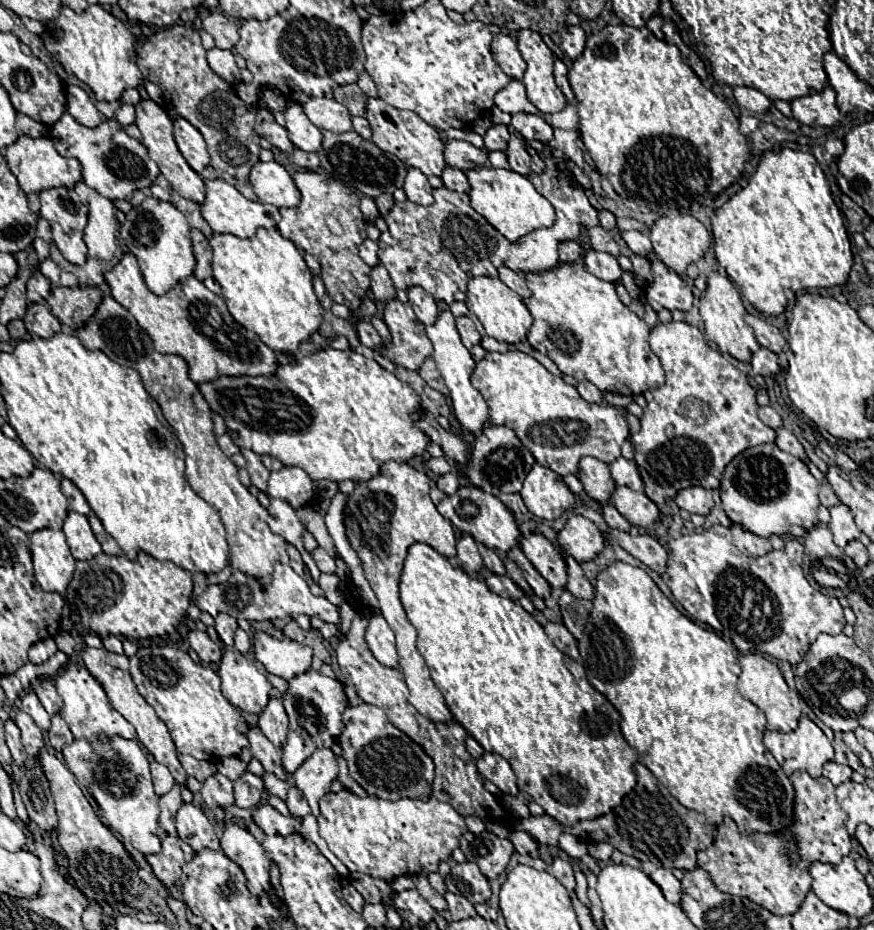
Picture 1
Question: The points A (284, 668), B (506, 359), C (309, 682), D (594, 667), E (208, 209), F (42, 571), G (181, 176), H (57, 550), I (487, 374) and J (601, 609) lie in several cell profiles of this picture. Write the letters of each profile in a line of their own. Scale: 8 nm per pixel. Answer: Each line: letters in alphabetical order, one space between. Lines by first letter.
A
B I
C
D J
E
F H
G

